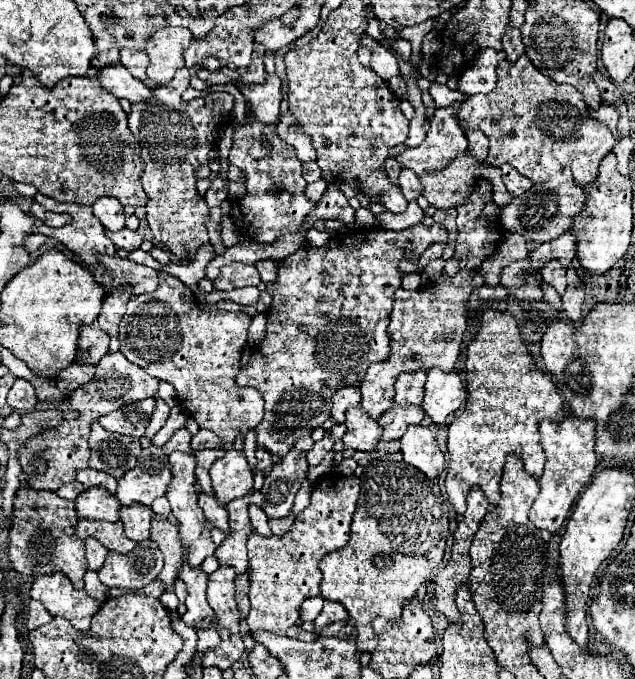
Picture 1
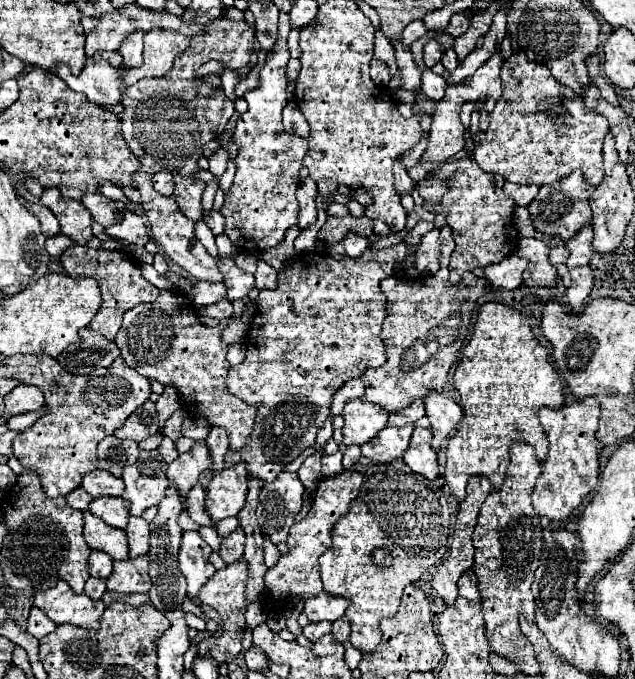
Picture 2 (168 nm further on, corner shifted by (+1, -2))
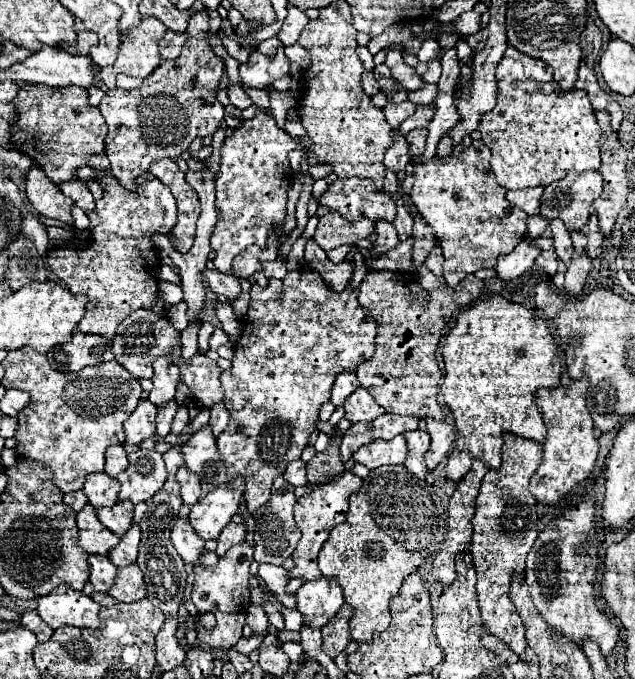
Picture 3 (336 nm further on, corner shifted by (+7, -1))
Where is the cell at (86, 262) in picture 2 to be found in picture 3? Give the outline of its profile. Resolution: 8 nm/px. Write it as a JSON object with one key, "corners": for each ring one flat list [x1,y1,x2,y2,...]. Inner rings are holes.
{"corners":[[111,169,99,173,95,181,99,181,103,197,97,199,97,207,87,213,87,229,91,231,89,245,81,249,55,245,47,251,47,263,59,281,87,297,85,315,77,325,79,331,113,339,119,323,127,315,137,309,151,309,157,301,159,255,153,235,167,235,171,231,177,221,177,207,169,187,149,171,137,177,133,191,121,187]]}

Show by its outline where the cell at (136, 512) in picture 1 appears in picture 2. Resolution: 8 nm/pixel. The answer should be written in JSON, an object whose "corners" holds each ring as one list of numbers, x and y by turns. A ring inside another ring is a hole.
{"corners":[[129,516,129,524,125,528,129,538,129,558,145,554,149,550,149,526,139,516]]}

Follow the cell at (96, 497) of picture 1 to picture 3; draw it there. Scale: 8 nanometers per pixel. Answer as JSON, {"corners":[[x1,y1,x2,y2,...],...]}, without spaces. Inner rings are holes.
{"corners":[[119,501,113,507,101,507,97,509,97,519,115,535,123,537,133,525,133,503,131,501]]}

